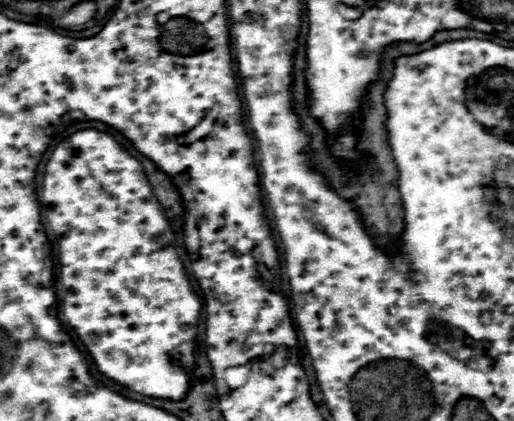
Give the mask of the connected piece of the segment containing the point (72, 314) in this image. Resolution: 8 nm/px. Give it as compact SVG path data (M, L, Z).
M82 130L72 134L70 138L66 138L64 142L60 142L48 164L46 164L46 174L39 192L38 200L40 202L40 212L43 225L47 234L58 234L58 252L59 253L59 285L58 290L64 291L64 302L61 303L62 319L68 322L76 334L80 336L80 340L84 342L86 350L92 354L96 366L100 368L100 372L104 372L110 380L128 386L130 390L144 394L144 396L152 396L152 398L168 398L168 400L180 400L184 398L184 394L190 388L190 374L186 370L176 368L174 364L174 348L180 346L182 342L188 342L196 336L196 320L200 314L200 300L198 296L192 292L192 286L186 278L184 266L174 250L174 234L170 230L170 224L156 200L156 196L152 194L152 186L148 182L148 178L142 172L142 164L130 156L126 150L120 148L120 144L114 140L114 136L106 134L106 132L98 132L98 130Z

